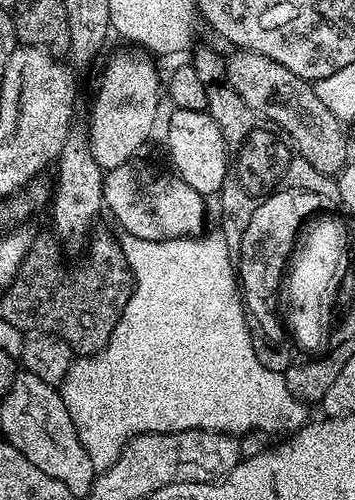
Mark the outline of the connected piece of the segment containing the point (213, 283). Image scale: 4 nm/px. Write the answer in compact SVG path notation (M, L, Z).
M221 233L208 234L122 242L126 263L134 277L132 296L105 348L96 354L75 357L60 387L68 416L72 416L80 444L84 444L84 452L88 452L95 471L109 468L123 448L141 434L214 430L217 434L241 436L249 430L262 430L271 436L286 436L308 421L307 403L291 392L285 377L256 360L250 339L252 326L246 323L242 311L244 298L228 244Z

